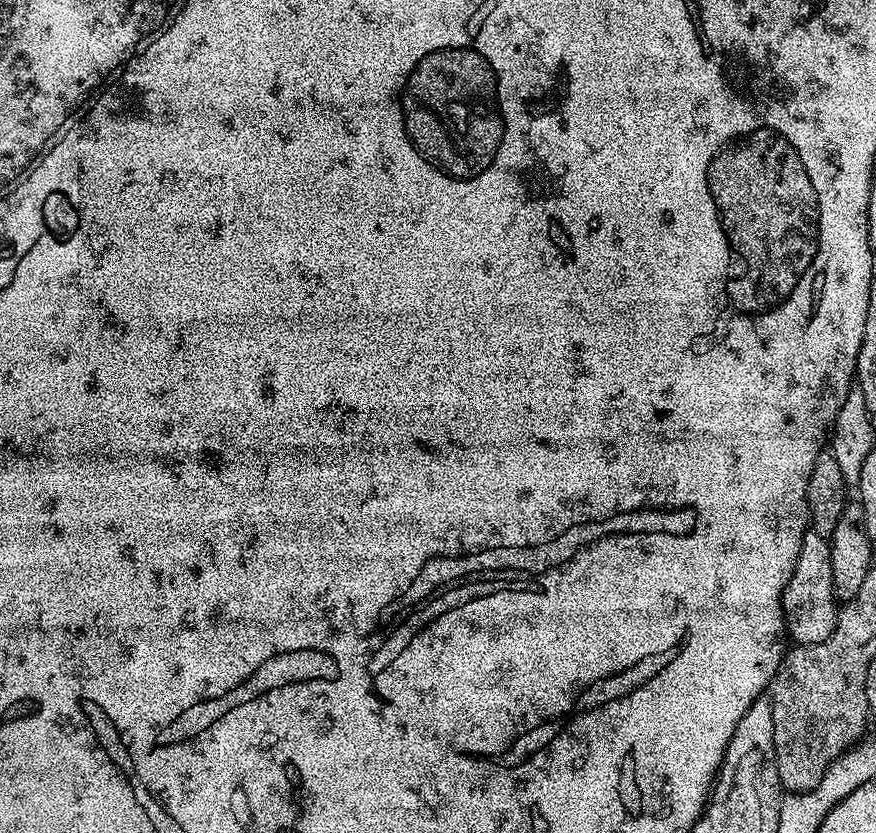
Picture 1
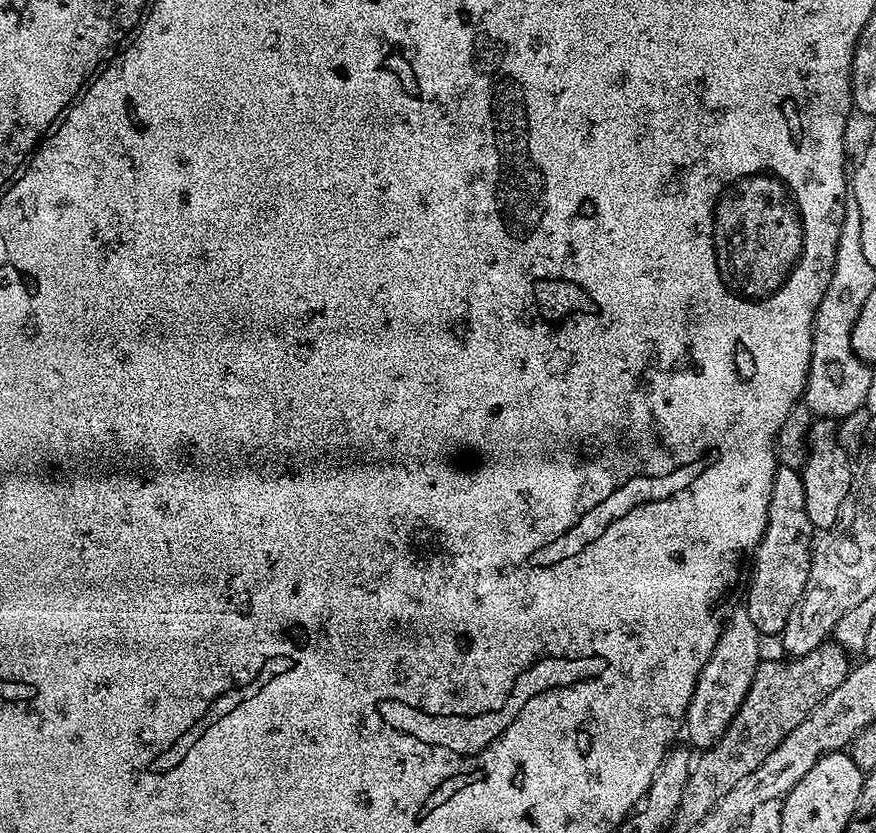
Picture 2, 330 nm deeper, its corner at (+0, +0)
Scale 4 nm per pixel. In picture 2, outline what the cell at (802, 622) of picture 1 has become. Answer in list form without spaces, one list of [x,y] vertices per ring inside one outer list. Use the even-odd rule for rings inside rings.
[[[777,467],[770,490],[766,530],[751,557],[752,577],[748,580],[746,611],[761,637],[779,637],[794,606],[800,604],[814,559],[812,535],[814,529],[806,514],[806,490],[800,472],[795,468]]]

